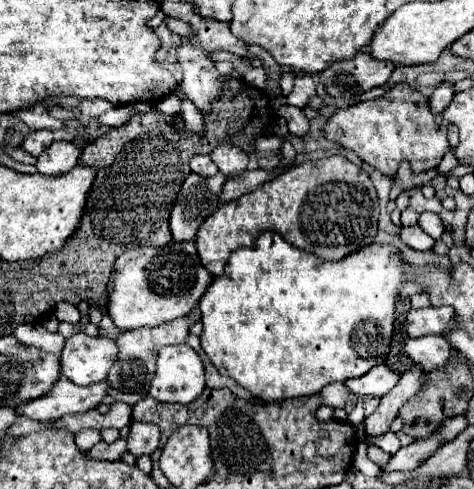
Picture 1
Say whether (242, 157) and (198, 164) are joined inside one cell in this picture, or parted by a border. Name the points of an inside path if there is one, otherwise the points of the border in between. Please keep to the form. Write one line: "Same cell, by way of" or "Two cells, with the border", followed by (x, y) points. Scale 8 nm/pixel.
Two cells, with the border (210, 155), (212, 162), (214, 162), (214, 164), (216, 164), (216, 166), (219, 168), (219, 173)

